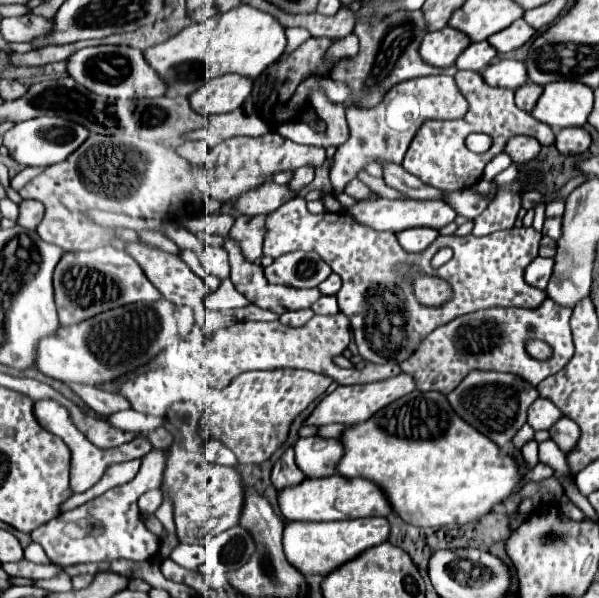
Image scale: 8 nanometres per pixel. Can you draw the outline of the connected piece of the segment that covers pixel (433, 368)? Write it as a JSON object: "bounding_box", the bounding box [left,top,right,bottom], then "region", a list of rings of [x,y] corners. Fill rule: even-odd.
{"bounding_box":[400,298,574,394],"region":[[[546,298],[538,308],[486,308],[476,310],[472,314],[464,314],[454,318],[452,322],[436,328],[432,334],[420,342],[418,350],[400,364],[402,372],[410,374],[416,380],[416,388],[422,392],[436,390],[448,394],[454,390],[460,380],[470,370],[498,370],[512,372],[532,386],[538,386],[540,380],[556,374],[566,366],[566,362],[574,354],[572,334],[570,334],[570,316],[572,310],[558,306],[550,298]],[[528,340],[542,340],[552,348],[552,356],[548,360],[536,360],[526,352]]]}

